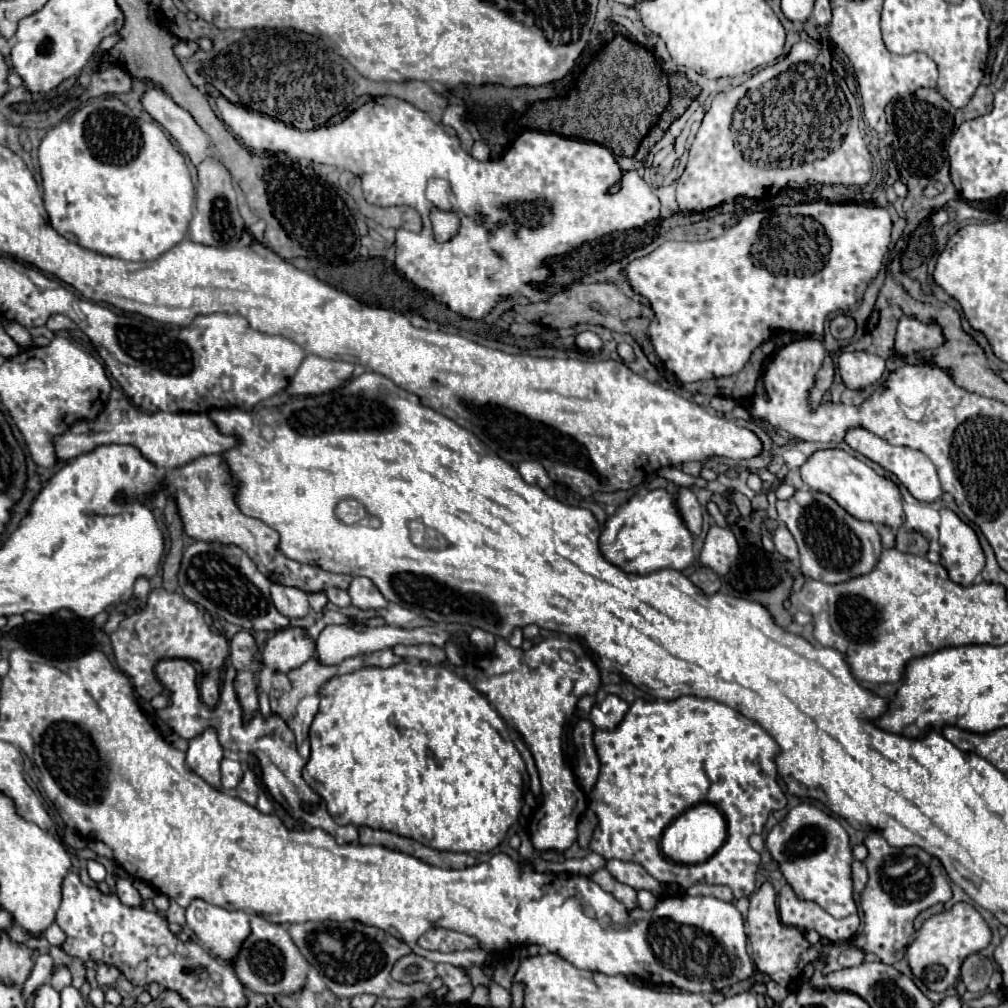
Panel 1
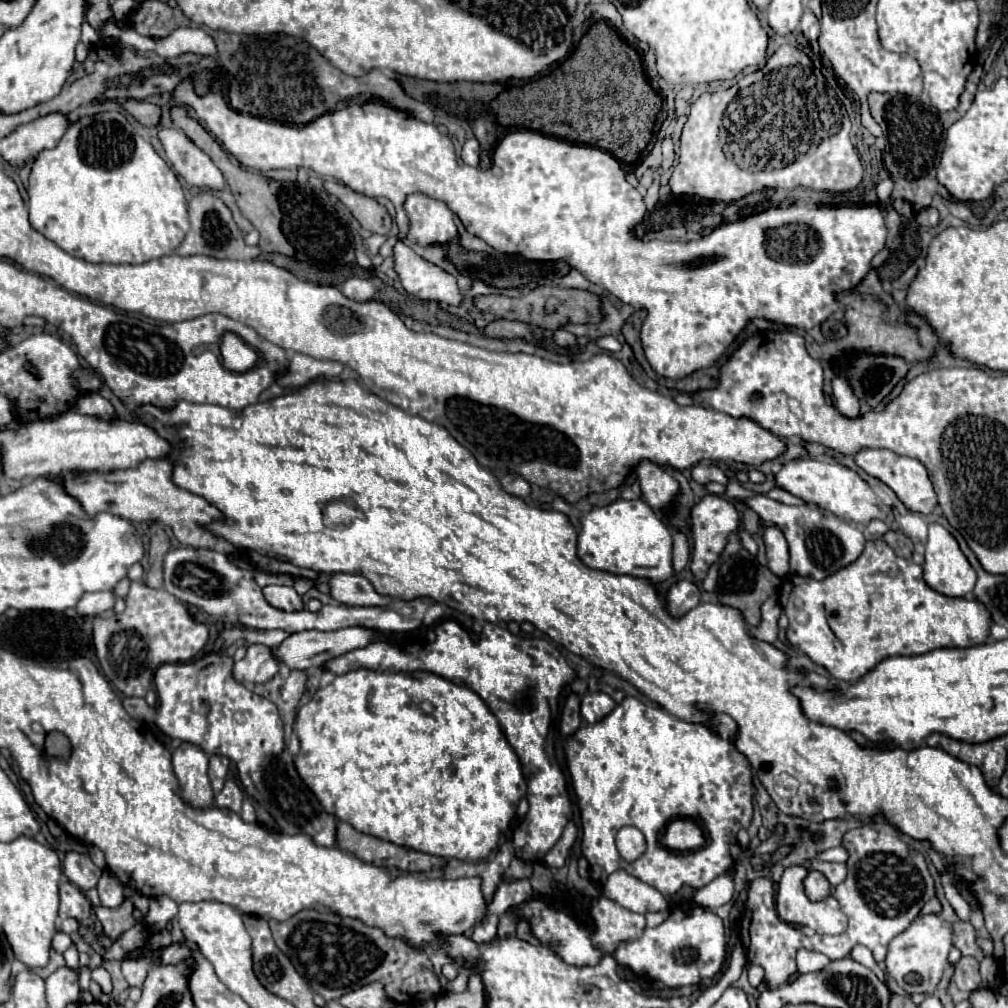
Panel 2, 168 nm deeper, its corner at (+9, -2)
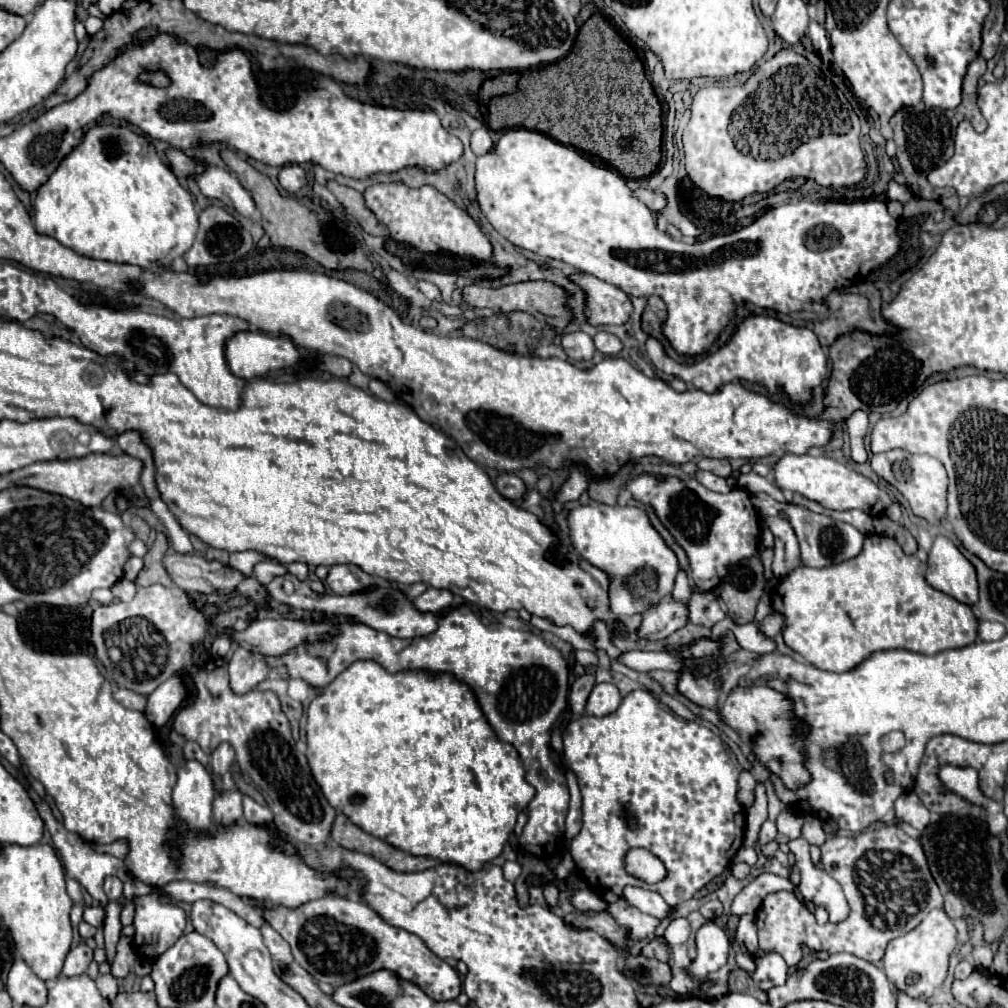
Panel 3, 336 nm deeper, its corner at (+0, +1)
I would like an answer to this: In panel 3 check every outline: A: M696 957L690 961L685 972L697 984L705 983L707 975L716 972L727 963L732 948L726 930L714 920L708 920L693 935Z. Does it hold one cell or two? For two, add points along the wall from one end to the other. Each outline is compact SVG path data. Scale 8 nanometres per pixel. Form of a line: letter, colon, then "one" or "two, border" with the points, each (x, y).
A: one

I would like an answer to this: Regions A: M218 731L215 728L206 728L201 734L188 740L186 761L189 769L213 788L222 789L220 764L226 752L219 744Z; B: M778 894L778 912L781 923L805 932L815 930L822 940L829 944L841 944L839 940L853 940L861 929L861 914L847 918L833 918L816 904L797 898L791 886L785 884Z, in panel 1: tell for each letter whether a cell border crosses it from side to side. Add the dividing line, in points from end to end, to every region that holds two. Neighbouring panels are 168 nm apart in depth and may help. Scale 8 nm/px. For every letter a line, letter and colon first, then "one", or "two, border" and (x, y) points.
A: one
B: one

